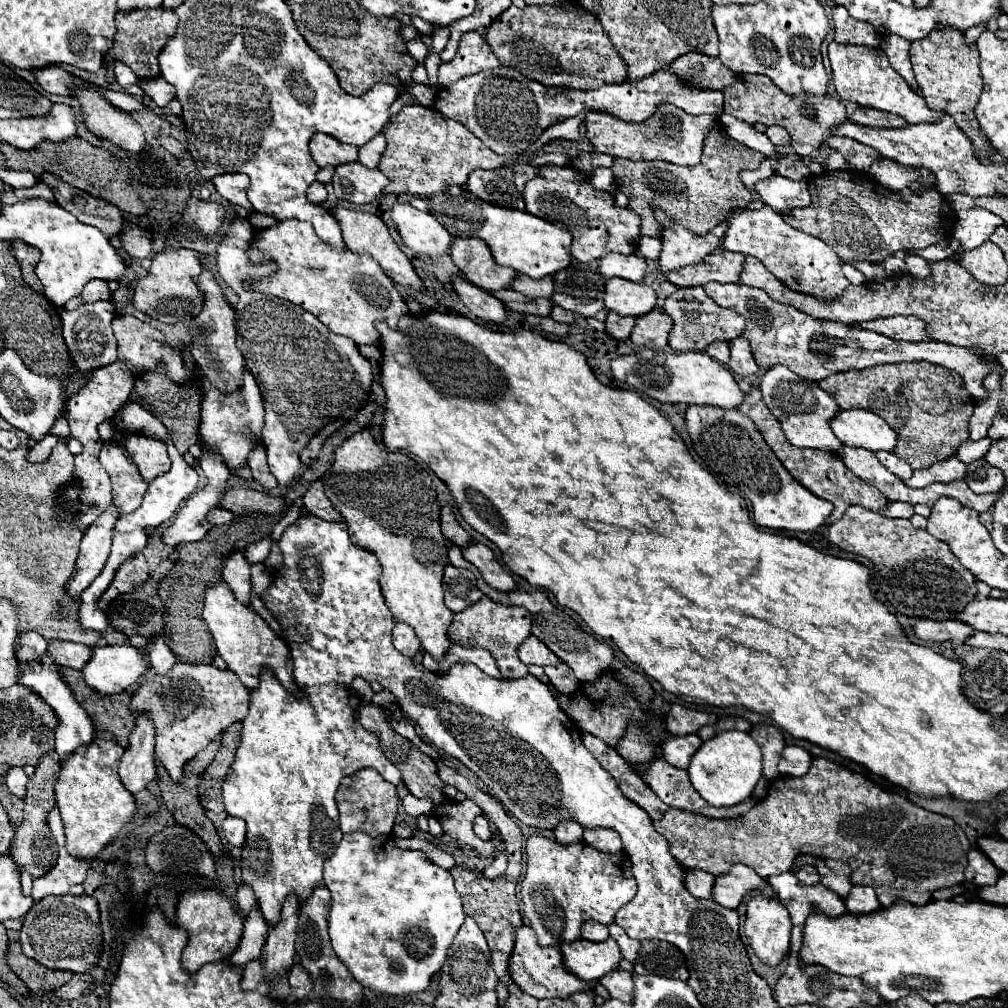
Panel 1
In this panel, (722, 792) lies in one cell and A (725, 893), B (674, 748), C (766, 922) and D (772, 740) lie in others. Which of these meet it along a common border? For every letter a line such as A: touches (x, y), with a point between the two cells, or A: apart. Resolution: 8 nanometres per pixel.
A: apart
B: touches (694, 753)
C: apart
D: touches (761, 752)

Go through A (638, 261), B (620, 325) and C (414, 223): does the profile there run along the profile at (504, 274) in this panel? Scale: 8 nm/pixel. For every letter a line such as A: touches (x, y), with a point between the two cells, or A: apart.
A: apart
B: apart
C: touches (451, 245)

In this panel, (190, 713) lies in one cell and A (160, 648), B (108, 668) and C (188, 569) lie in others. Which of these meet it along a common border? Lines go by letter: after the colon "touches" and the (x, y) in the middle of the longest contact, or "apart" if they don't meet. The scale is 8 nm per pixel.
A: touches (165, 673)
B: touches (141, 677)
C: touches (194, 664)

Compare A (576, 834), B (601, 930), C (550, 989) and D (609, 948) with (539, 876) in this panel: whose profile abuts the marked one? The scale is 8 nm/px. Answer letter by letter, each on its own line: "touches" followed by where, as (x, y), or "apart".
A: touches (566, 844)
B: touches (587, 921)
C: touches (538, 942)
D: touches (568, 942)

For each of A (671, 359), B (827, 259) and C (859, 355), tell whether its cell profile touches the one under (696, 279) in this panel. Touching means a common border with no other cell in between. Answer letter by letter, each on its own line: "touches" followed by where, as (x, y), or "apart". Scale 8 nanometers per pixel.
A: apart
B: touches (733, 251)
C: touches (720, 283)

